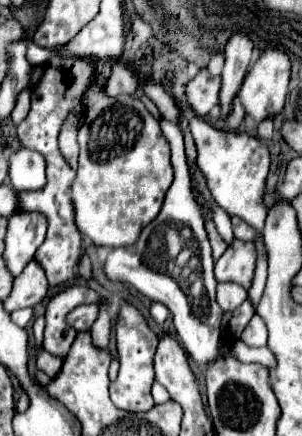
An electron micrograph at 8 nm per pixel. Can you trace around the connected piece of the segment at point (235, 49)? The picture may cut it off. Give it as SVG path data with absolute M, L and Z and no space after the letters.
M233 33L225 45L225 67L223 67L223 85L221 85L221 113L223 117L231 111L231 99L241 87L241 79L249 69L253 57L253 41L243 33Z

